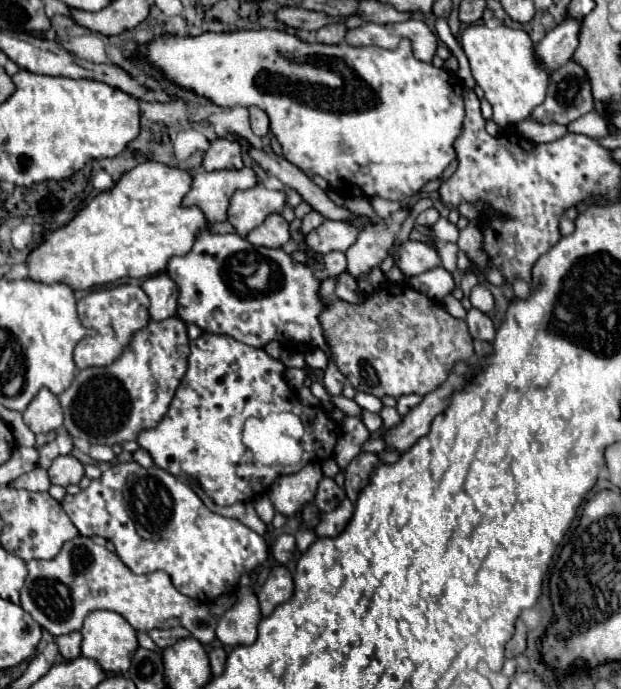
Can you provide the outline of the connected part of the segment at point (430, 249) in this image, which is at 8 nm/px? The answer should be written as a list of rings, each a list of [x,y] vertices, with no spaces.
[[[407,241],[407,243],[403,243],[403,247],[395,245],[391,249],[391,253],[395,257],[395,265],[407,277],[421,275],[423,271],[435,269],[441,265],[437,247],[433,247],[431,243],[423,243],[423,241]]]

